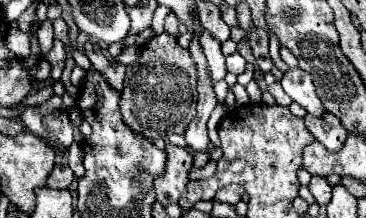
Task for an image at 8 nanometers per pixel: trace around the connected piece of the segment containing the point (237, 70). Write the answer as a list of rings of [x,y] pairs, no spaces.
[[[236,51],[236,53],[232,53],[232,55],[226,57],[226,67],[228,67],[230,73],[240,75],[240,73],[244,73],[244,69],[246,69],[246,59]]]

